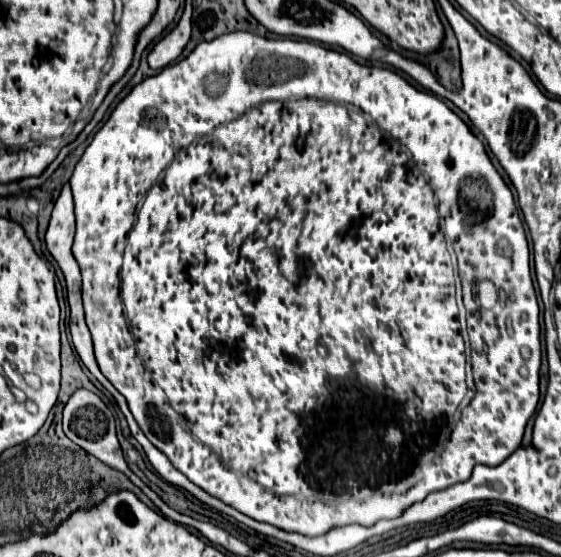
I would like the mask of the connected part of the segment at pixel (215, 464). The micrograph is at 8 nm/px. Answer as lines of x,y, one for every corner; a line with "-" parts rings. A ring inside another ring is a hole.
233,32
211,42
201,42
181,62
139,82
117,104
83,152
69,182
77,218
73,256
83,274
83,306
97,364
103,376
127,398
129,410
143,434
179,472
211,496
255,520
269,522
289,532
321,536
333,526
373,526
381,518
397,518
429,492
469,480
475,464
497,466
521,446
525,424
539,402
541,326
537,294
529,270
529,246
513,194
491,164
485,146
467,124
437,96
419,92
393,70
363,66
345,52
327,50
308,40
271,40
251,32
-
213,74
225,76
225,88
217,96
209,96
205,88
205,80
-
467,178
483,178
487,182
491,190
491,214
483,222
463,228
459,190
-
453,216
457,216
457,234
451,234
451,240
461,258
461,282
469,286
487,276
497,284
499,296
507,300
504,306
497,304
491,310
471,310
471,338
479,340
481,348
473,348
475,358
471,364
475,368
477,396
463,410
459,406
467,392
465,344
459,334
453,266
441,232
441,228
449,232
449,220
453,220

